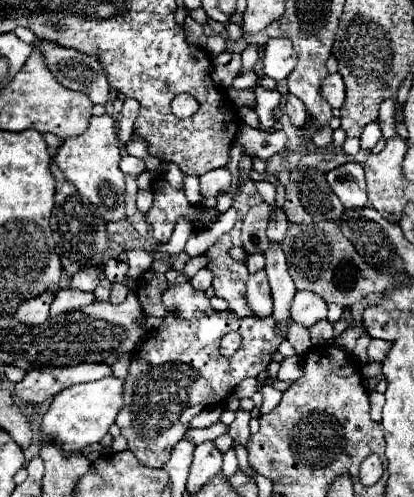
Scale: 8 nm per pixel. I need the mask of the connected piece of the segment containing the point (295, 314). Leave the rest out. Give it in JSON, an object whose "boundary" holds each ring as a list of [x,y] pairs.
{"boundary":[[[295,291],[295,297],[291,301],[291,317],[301,325],[311,327],[317,319],[327,317],[327,303],[321,301],[321,297],[315,293]]]}

